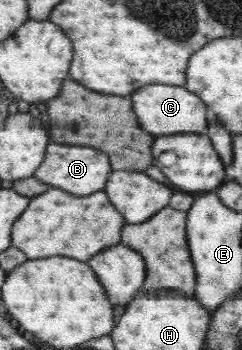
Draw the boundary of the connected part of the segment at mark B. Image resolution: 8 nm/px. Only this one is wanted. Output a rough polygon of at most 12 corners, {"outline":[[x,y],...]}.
{"outline":[[50,144],[38,178],[74,194],[106,190],[114,168],[92,146]]}

